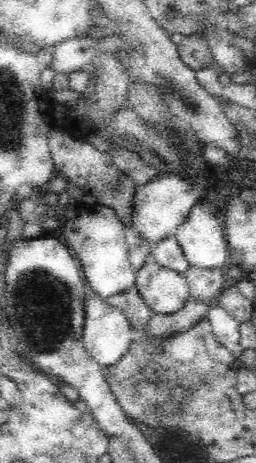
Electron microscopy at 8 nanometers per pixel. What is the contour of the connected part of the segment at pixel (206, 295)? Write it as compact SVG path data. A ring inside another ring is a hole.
M190 267L189 271L185 271L184 277L190 289L190 297L206 304L217 298L225 289L225 275L221 268L200 270L197 267Z

